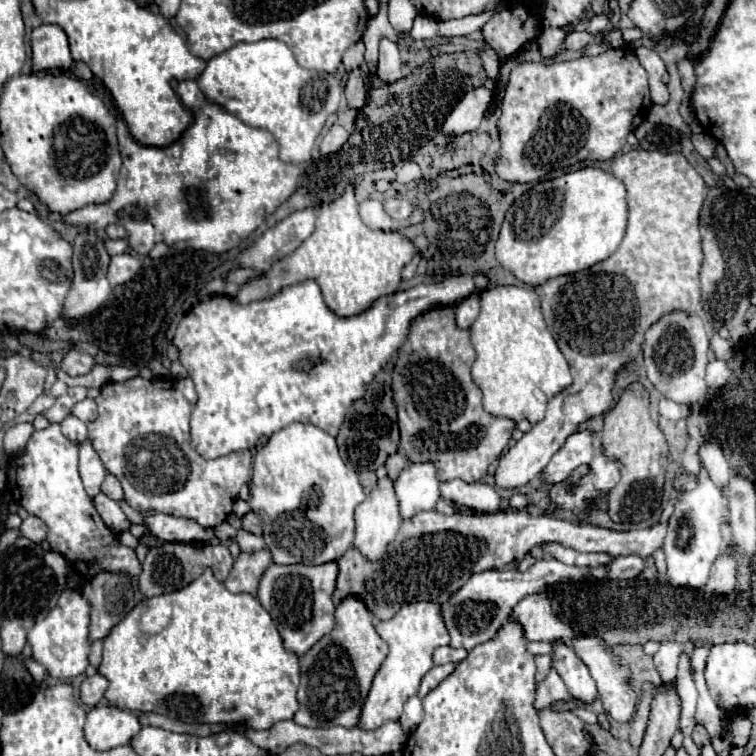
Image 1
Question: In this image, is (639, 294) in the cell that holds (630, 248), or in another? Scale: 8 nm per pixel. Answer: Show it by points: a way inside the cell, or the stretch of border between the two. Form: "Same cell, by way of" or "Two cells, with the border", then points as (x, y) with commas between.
Same cell, by way of (651, 265), (647, 279)

